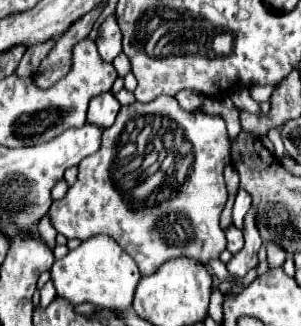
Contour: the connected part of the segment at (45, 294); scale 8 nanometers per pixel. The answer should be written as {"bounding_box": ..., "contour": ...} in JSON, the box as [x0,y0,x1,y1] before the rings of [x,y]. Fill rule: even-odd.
{"bounding_box":[40,281,56,307],"contour":[[[48,281],[42,289],[40,289],[40,307],[48,307],[52,301],[54,301],[54,297],[56,297],[56,291],[54,291],[54,287],[52,287],[52,283]]]}

